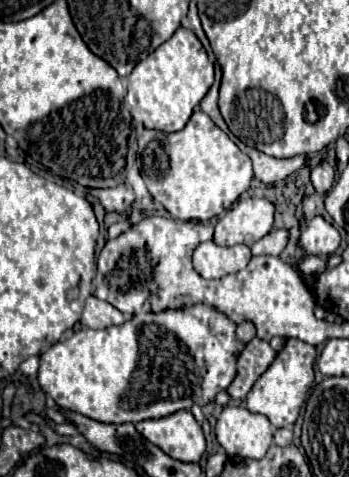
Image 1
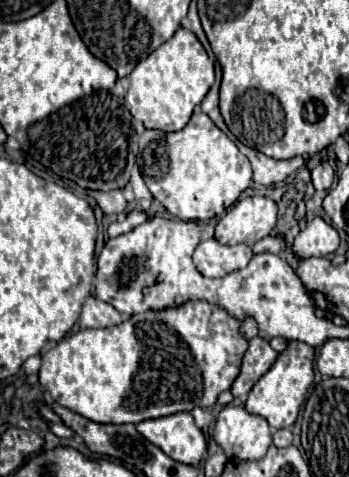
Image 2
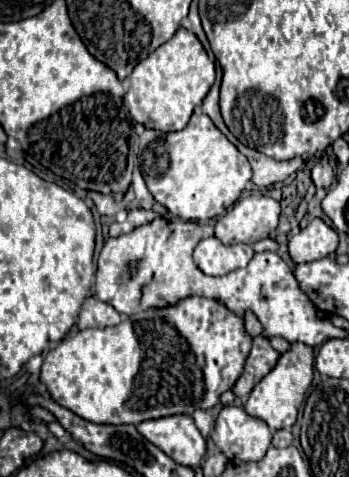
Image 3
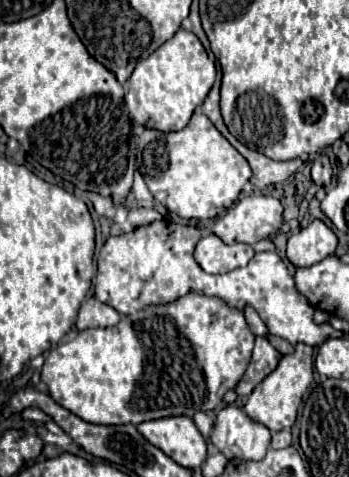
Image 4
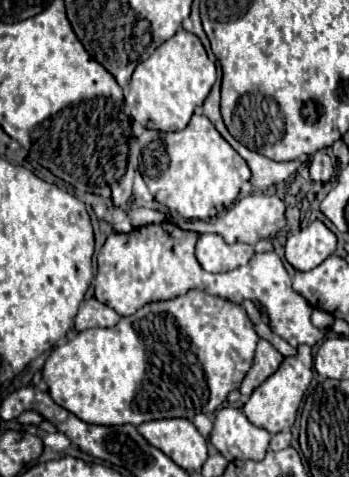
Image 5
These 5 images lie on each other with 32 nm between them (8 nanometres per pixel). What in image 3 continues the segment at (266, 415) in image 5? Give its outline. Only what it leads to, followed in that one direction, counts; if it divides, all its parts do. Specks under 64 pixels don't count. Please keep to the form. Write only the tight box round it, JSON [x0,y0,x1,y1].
[244,342,314,430]

